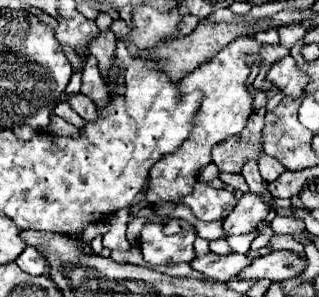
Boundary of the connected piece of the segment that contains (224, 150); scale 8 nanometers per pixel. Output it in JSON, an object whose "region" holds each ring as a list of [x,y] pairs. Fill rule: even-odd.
{"region":[[[265,110],[255,112],[241,134],[231,136],[229,140],[217,144],[213,148],[213,162],[221,172],[241,172],[245,160],[257,160],[261,148],[261,130],[263,130],[263,114]]]}

